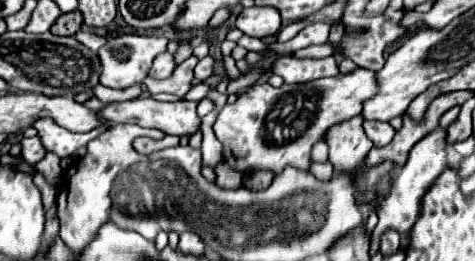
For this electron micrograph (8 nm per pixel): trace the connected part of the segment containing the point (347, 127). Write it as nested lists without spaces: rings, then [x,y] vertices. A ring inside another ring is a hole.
[[[353,116],[345,122],[339,122],[335,128],[329,128],[325,134],[329,162],[337,172],[357,168],[357,164],[361,164],[361,160],[367,156],[369,148],[373,148],[373,142],[365,136],[361,122],[361,116]]]

